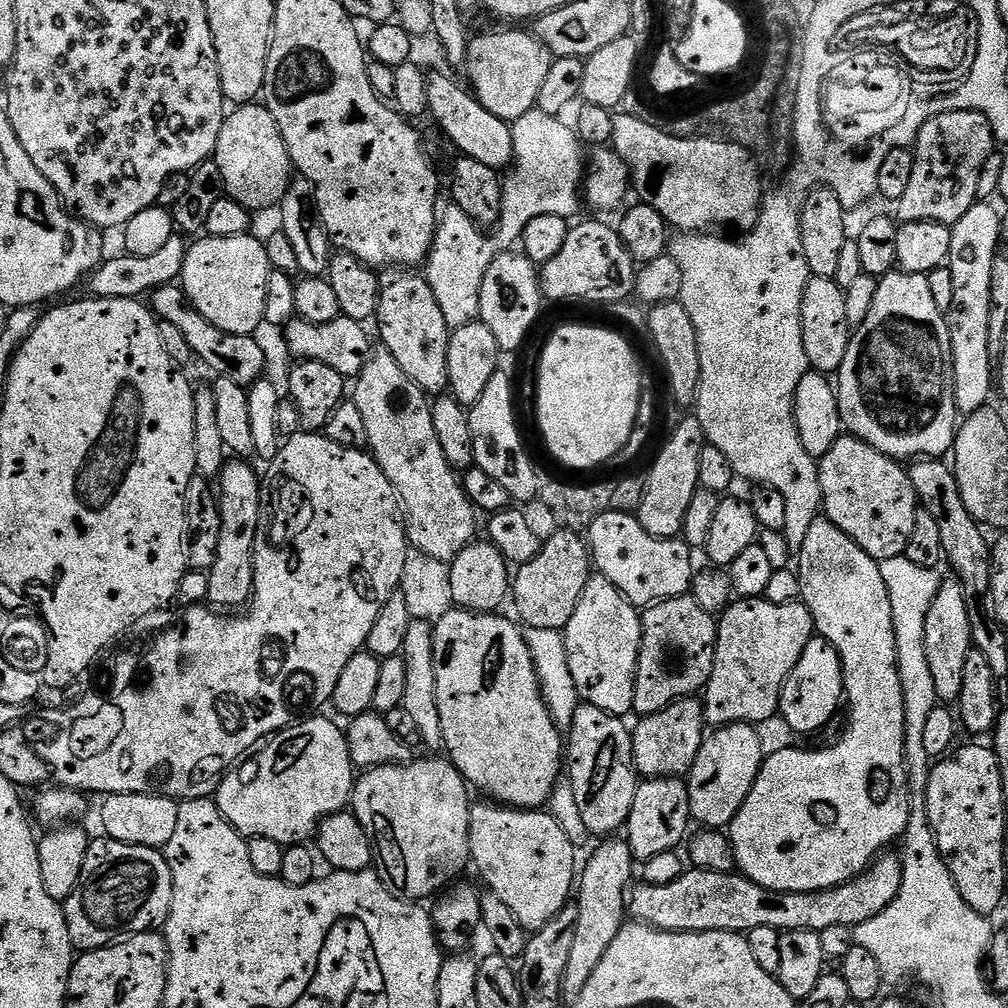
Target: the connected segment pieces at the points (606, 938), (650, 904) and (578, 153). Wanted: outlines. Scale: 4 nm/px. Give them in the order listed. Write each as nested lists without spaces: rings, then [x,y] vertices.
[[[608,838],[597,844],[600,845],[597,846],[596,853],[589,858],[584,872],[582,868],[579,873],[578,895],[574,900],[574,906],[578,910],[578,926],[574,926],[574,950],[570,950],[570,958],[566,961],[564,979],[565,993],[572,998],[582,990],[582,986],[586,986],[586,982],[590,982],[590,974],[594,974],[598,962],[602,962],[602,954],[610,950],[610,942],[618,938],[626,923],[624,887],[632,880],[634,859],[631,846],[624,838]]]
[[[881,854],[872,862],[871,868],[867,868],[864,873],[856,877],[855,880],[846,882],[837,888],[827,888],[824,892],[805,892],[797,894],[794,892],[775,892],[774,890],[766,890],[762,886],[758,886],[752,880],[748,880],[742,875],[730,872],[702,872],[699,870],[687,870],[681,874],[677,880],[672,880],[669,884],[644,884],[636,893],[630,896],[630,916],[633,921],[642,924],[651,924],[653,928],[661,928],[664,932],[738,932],[747,934],[750,930],[758,930],[758,926],[770,926],[779,932],[793,932],[801,928],[802,930],[811,930],[812,932],[822,932],[828,926],[846,926],[855,928],[856,925],[874,918],[874,914],[882,914],[882,910],[886,910],[886,906],[890,906],[890,902],[894,902],[894,898],[898,898],[898,890],[902,886],[902,874],[904,873],[904,861],[899,855],[888,856],[892,854]]]
[[[538,107],[511,121],[514,154],[506,172],[508,177],[505,175],[502,180],[500,218],[489,236],[462,214],[460,208],[448,206],[445,212],[443,209],[439,213],[436,236],[426,261],[426,279],[430,290],[434,290],[434,298],[438,298],[442,318],[446,318],[449,329],[464,327],[479,317],[482,278],[490,270],[490,262],[519,241],[530,218],[542,218],[542,214],[572,218],[582,208],[586,152],[575,127],[562,121],[560,116],[546,114]]]

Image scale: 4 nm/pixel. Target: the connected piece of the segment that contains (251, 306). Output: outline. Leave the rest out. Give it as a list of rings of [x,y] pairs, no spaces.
[[[252,234],[235,236],[234,238],[214,238],[205,235],[196,245],[189,247],[185,254],[182,287],[187,303],[206,318],[218,330],[226,330],[226,334],[242,334],[251,336],[259,333],[259,328],[264,324],[264,311],[266,310],[266,282],[272,273],[268,264],[268,255],[264,249],[264,240],[255,240]]]

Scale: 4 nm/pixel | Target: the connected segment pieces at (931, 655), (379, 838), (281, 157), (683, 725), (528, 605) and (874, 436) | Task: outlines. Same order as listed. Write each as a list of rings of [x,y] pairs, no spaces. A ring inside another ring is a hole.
[[[949,578],[941,583],[938,598],[934,598],[930,614],[926,614],[926,659],[930,662],[936,699],[940,702],[959,701],[962,694],[962,670],[966,666],[966,654],[974,648],[969,607],[959,580]]]
[[[416,758],[413,759],[410,764],[387,764],[386,766],[378,766],[377,768],[369,768],[361,771],[359,775],[355,777],[352,786],[350,811],[356,815],[358,822],[362,822],[362,830],[366,830],[366,834],[370,838],[376,875],[380,877],[380,880],[386,886],[386,890],[394,893],[399,900],[424,902],[427,896],[433,895],[432,897],[435,897],[437,894],[444,892],[444,890],[460,876],[458,874],[464,867],[469,867],[468,831],[470,830],[472,804],[470,803],[470,799],[468,800],[468,792],[470,793],[469,784],[464,781],[462,773],[460,773],[460,771],[453,766],[452,761],[447,758],[441,758],[441,760],[420,760],[420,758]]]
[[[260,102],[233,107],[225,115],[214,163],[220,171],[223,195],[249,210],[275,209],[294,179],[292,159],[278,130],[278,122],[274,122],[274,114]]]
[[[696,698],[679,700],[666,706],[666,710],[637,719],[635,722],[636,728],[634,724],[631,729],[632,761],[637,773],[641,777],[653,780],[667,776],[687,777],[688,771],[692,769],[698,758],[698,750],[706,739],[703,703]]]
[[[579,531],[554,532],[549,540],[547,537],[541,543],[536,557],[515,569],[510,584],[510,596],[513,601],[516,599],[516,612],[520,615],[519,623],[525,629],[563,630],[570,618],[574,618],[574,610],[590,575],[590,553],[585,537]]]
[[[893,270],[887,276],[879,277],[880,285],[874,294],[874,306],[870,306],[870,314],[866,314],[866,322],[862,322],[852,334],[852,341],[846,350],[846,358],[842,358],[842,366],[834,376],[834,387],[837,406],[840,411],[843,431],[849,436],[856,436],[866,442],[874,450],[892,457],[897,462],[912,462],[917,458],[944,458],[953,451],[958,427],[956,411],[956,395],[954,394],[954,362],[952,361],[952,339],[945,313],[938,310],[934,303],[934,294],[930,291],[930,282],[925,274],[910,274]]]

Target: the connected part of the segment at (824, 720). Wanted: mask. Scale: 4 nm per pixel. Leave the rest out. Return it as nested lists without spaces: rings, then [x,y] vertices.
[[[813,635],[810,642],[806,642],[806,650],[802,650],[802,658],[798,658],[798,666],[790,670],[786,682],[780,691],[780,710],[779,719],[784,719],[784,724],[792,732],[797,732],[800,736],[808,736],[811,732],[820,732],[836,716],[836,711],[841,711],[845,703],[844,694],[844,671],[838,650],[830,646],[830,642],[825,636]]]

